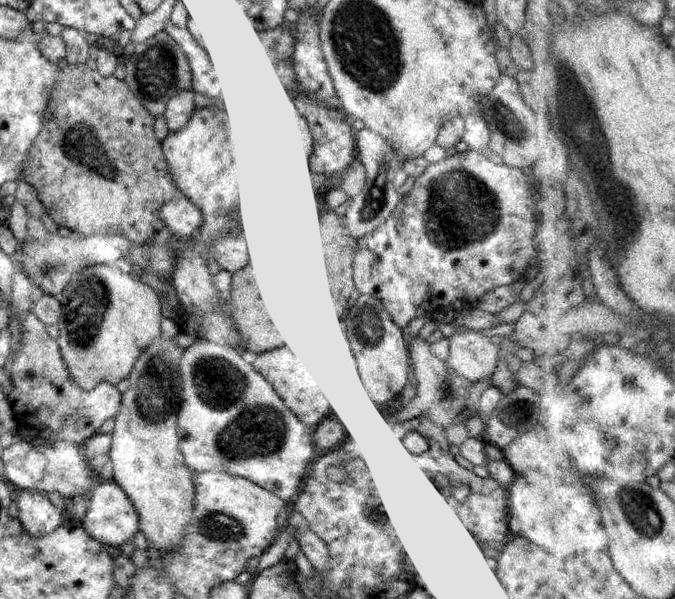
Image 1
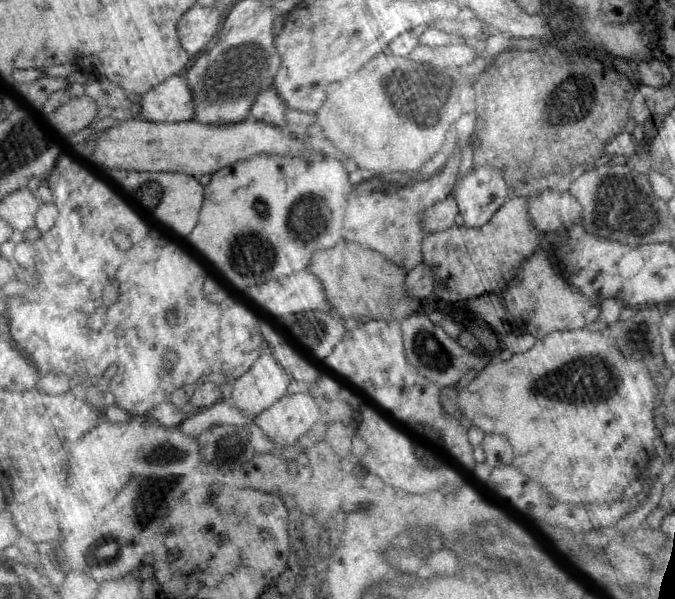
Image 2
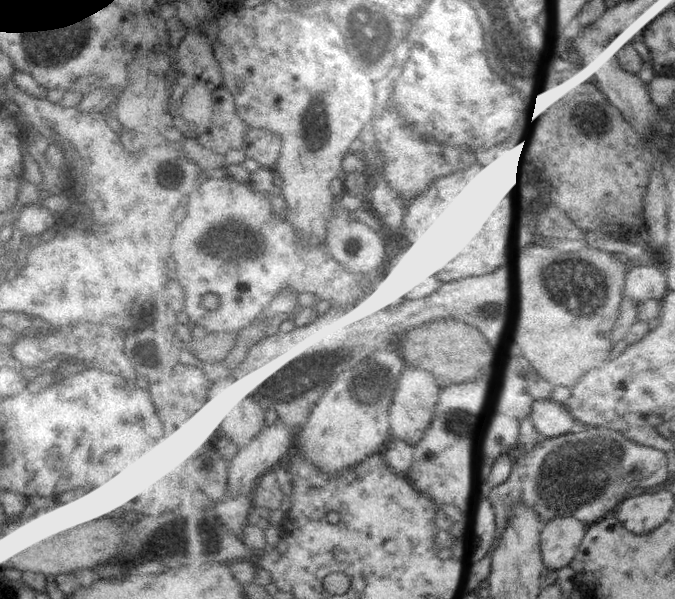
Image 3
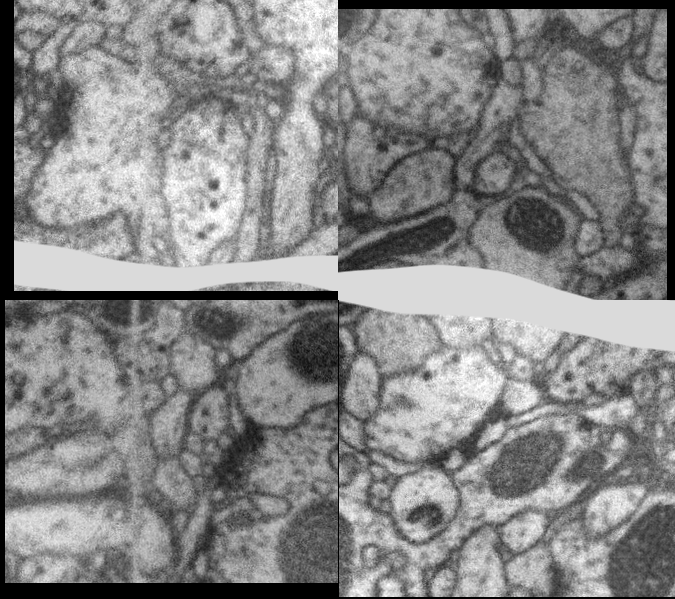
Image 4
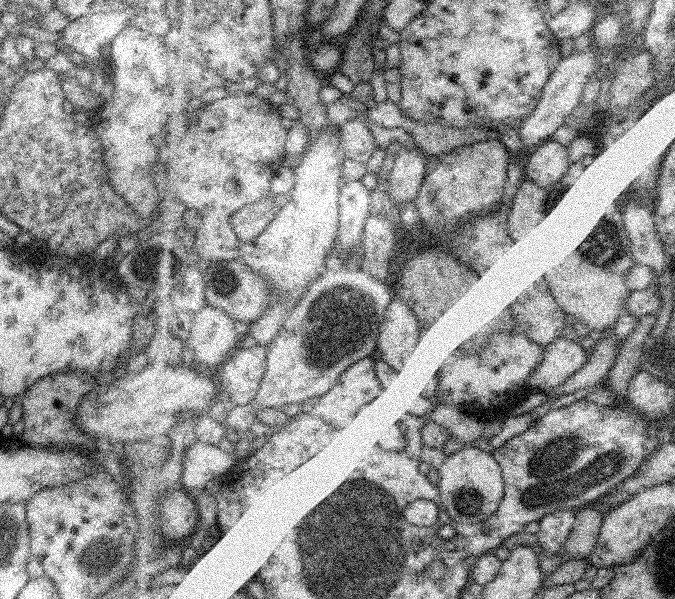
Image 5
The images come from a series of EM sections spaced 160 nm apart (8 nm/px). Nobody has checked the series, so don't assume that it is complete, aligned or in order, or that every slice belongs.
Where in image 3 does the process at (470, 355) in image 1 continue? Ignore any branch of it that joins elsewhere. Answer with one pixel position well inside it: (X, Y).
(243, 418)

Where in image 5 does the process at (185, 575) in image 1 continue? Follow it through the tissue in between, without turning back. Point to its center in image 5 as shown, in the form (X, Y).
(472, 484)

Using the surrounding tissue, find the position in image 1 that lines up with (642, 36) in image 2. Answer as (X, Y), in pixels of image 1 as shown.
(11, 77)

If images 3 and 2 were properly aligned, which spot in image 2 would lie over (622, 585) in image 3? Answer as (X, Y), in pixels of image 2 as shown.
(116, 30)

